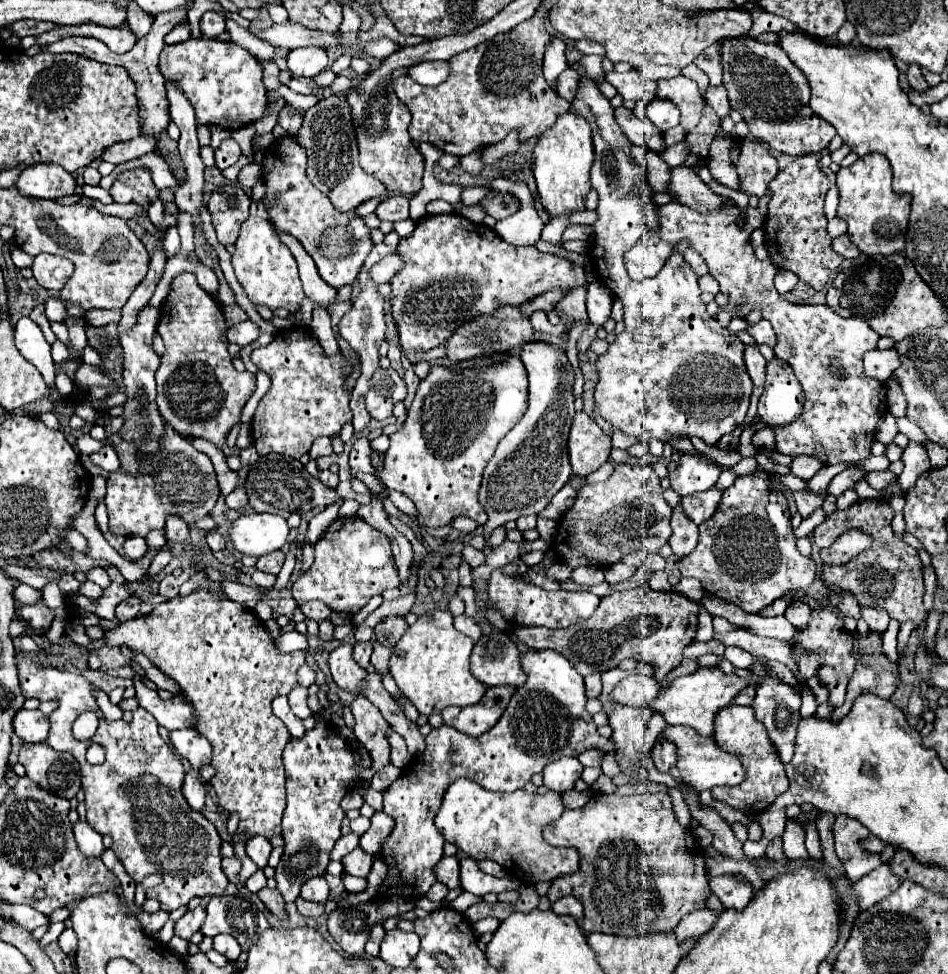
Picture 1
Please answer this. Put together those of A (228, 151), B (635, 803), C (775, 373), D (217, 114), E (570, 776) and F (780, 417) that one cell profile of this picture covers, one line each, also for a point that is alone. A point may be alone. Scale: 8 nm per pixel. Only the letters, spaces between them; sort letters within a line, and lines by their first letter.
A
B
C F
D
E

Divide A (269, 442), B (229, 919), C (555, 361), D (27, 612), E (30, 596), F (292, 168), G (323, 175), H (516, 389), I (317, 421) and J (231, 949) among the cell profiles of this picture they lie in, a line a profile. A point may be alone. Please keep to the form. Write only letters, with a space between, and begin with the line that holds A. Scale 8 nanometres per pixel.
A I
B
C
D
E
F
G
H
J

